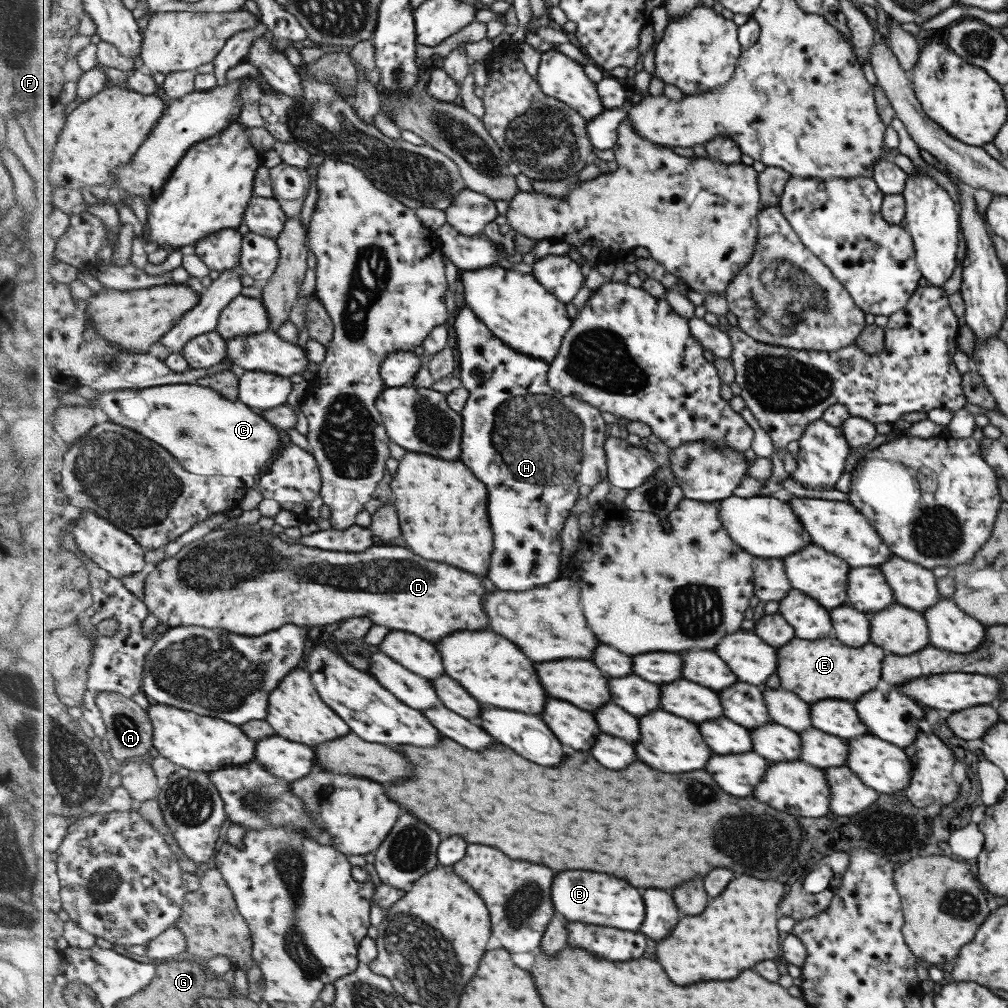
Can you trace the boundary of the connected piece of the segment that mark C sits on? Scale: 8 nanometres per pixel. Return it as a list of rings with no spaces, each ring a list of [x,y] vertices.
[[[170,384],[152,386],[144,389],[121,389],[115,392],[99,392],[92,404],[106,414],[107,421],[137,431],[145,438],[165,447],[185,470],[204,477],[261,476],[268,472],[273,461],[280,456],[283,449],[281,432],[269,420],[250,406],[239,400],[225,398],[213,387],[195,384]]]

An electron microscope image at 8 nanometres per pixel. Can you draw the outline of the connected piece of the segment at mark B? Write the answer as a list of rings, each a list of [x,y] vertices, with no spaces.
[[[565,870],[557,874],[557,882],[553,884],[553,904],[556,912],[571,922],[585,922],[585,924],[595,924],[599,926],[609,926],[614,929],[630,930],[637,932],[639,926],[645,920],[645,900],[641,892],[631,886],[629,882],[615,878],[611,874],[601,874],[601,872],[589,872],[589,870]]]

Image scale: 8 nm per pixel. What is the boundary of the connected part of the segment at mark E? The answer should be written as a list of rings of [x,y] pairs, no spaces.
[[[834,636],[821,640],[793,638],[789,645],[779,648],[780,666],[777,669],[781,687],[801,697],[806,703],[825,699],[853,702],[874,690],[880,682],[880,664],[885,652],[873,644],[859,647],[844,646]]]

